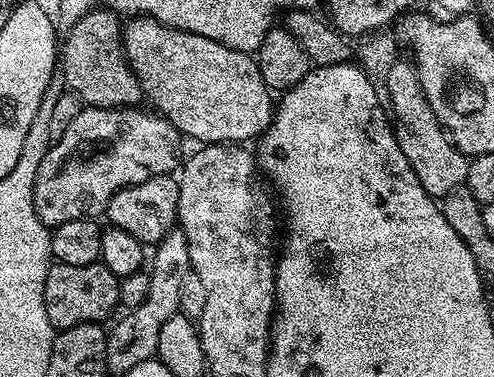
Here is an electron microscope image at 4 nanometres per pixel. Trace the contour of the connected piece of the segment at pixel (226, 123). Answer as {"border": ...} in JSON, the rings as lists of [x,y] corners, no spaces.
{"border":[[[132,17],[123,24],[122,34],[124,37],[124,55],[128,59],[128,64],[132,66],[132,72],[138,77],[141,89],[144,90],[147,102],[159,114],[170,121],[170,125],[174,125],[180,130],[181,136],[197,139],[197,144],[207,145],[210,143],[231,143],[233,145],[244,145],[251,141],[259,140],[264,130],[272,124],[272,112],[274,110],[274,95],[269,87],[262,81],[262,73],[260,72],[260,64],[247,51],[239,51],[238,49],[230,49],[226,45],[222,45],[218,41],[214,41],[210,37],[202,37],[198,33],[190,33],[183,31],[177,27],[167,27],[164,23],[159,23],[157,19],[147,17]]]}

